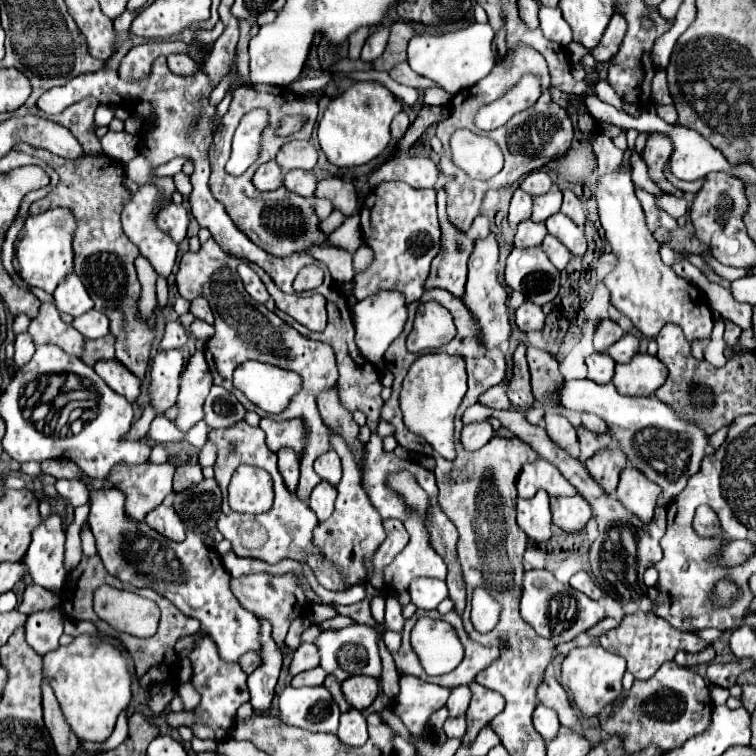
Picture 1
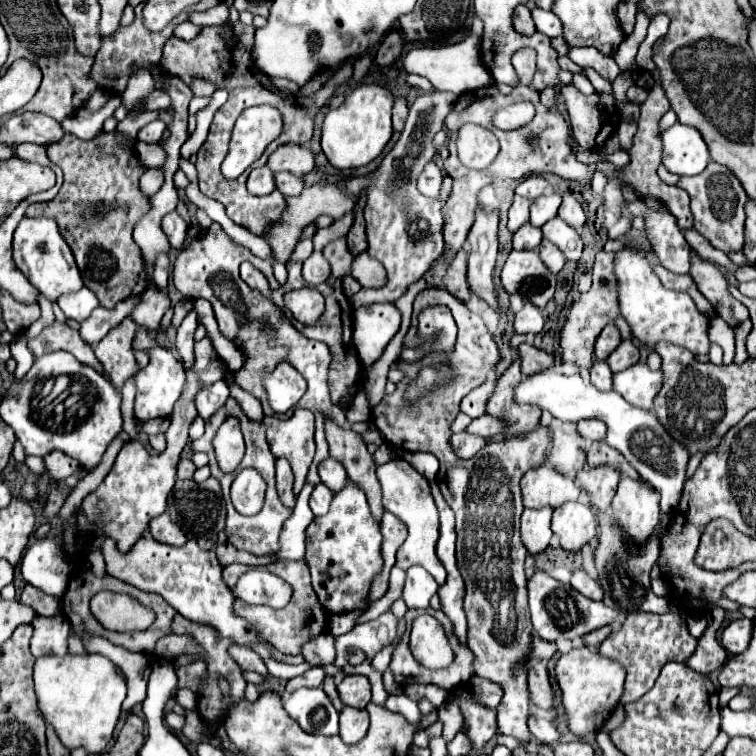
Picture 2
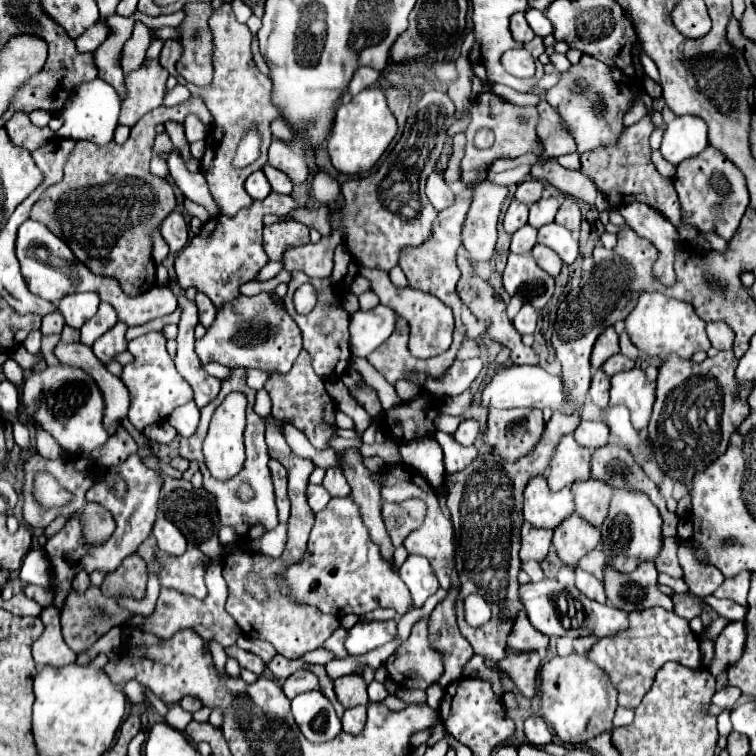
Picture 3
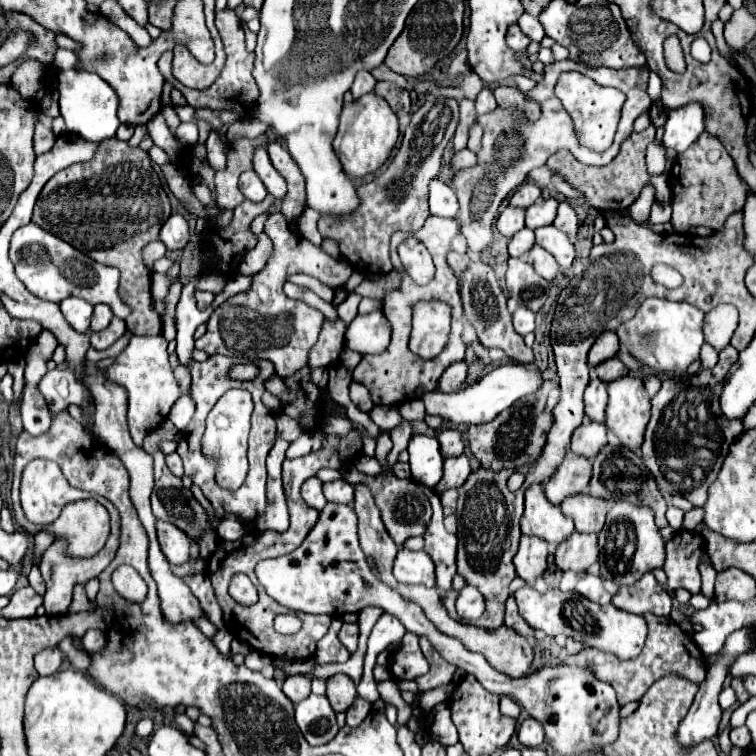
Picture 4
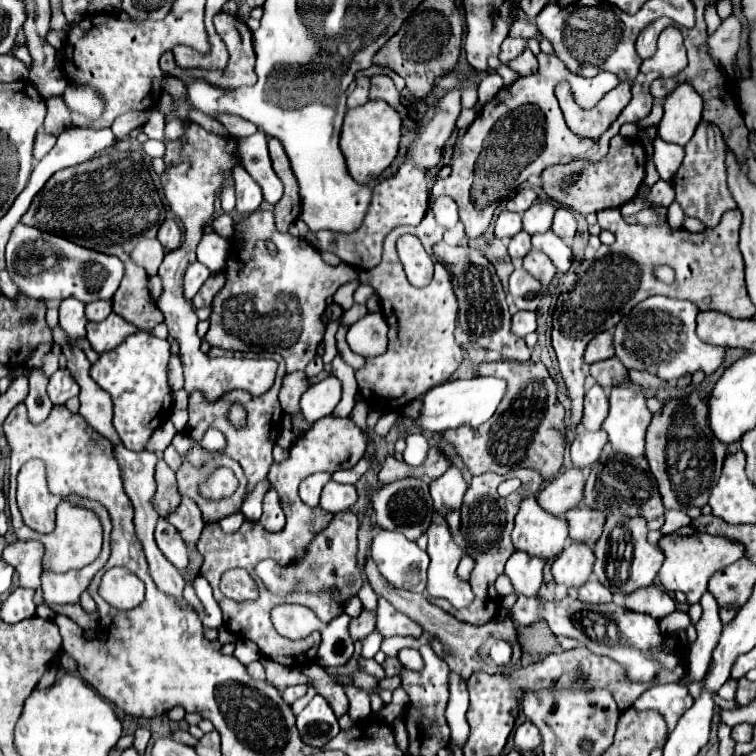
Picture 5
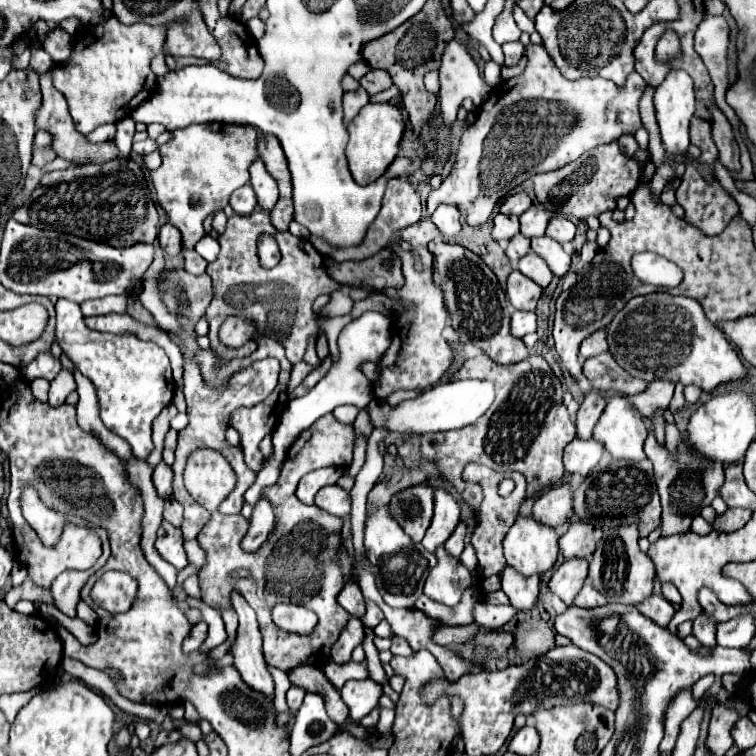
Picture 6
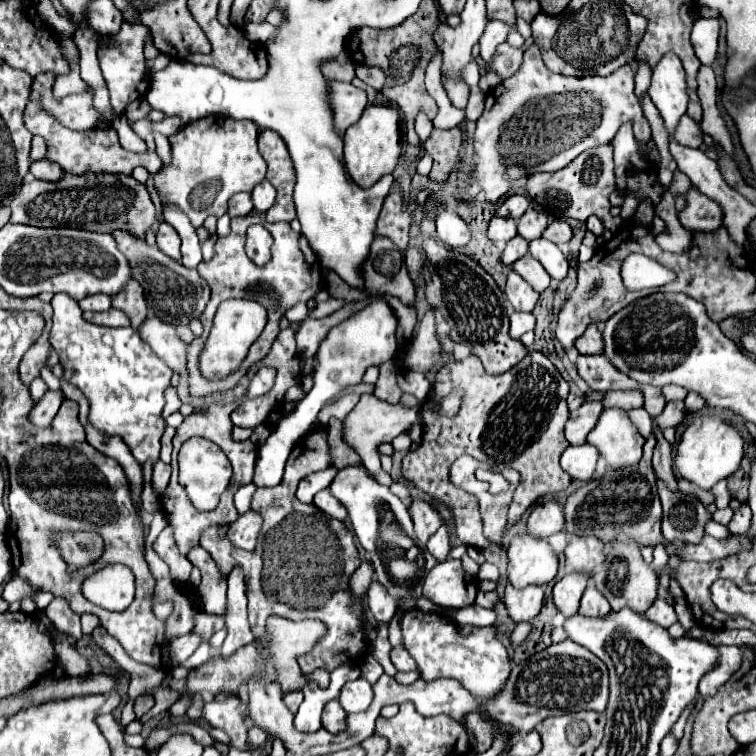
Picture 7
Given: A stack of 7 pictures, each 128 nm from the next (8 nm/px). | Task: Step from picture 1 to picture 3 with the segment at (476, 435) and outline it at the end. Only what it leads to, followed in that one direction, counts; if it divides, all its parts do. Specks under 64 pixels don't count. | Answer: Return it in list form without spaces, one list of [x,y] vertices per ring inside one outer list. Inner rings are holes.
[[[436,432],[436,440],[440,442],[440,446],[444,450],[444,464],[446,464],[448,474],[464,470],[478,456],[474,446],[468,446],[468,448],[460,446],[446,432]]]

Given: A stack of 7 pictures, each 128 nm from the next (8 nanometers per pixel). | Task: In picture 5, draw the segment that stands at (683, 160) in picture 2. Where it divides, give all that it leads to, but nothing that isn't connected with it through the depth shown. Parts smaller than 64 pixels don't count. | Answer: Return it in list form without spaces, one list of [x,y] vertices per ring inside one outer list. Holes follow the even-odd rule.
[[[678,84],[662,102],[664,116],[658,124],[658,136],[666,142],[684,146],[702,120],[702,98],[692,84]]]

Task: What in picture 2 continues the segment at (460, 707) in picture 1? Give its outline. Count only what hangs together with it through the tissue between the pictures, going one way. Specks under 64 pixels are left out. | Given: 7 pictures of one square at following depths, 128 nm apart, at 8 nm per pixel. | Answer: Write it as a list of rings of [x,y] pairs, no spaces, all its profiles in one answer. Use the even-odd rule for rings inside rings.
[[[444,702],[440,708],[438,708],[438,716],[440,716],[440,722],[444,724],[444,730],[442,730],[442,738],[446,742],[450,742],[458,732],[460,732],[460,726],[462,726],[462,714],[460,714],[460,708],[452,702]]]

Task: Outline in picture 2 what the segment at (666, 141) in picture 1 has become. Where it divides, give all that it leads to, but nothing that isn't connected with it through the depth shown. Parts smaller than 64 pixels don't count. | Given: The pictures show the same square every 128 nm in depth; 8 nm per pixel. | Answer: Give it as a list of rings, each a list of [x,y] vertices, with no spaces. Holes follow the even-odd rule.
[[[656,80],[654,88],[650,90],[646,102],[640,105],[640,120],[638,120],[638,127],[634,138],[632,138],[632,146],[626,150],[630,154],[630,162],[626,166],[622,166],[622,172],[618,174],[618,168],[612,164],[612,162],[598,162],[596,164],[596,170],[604,172],[606,178],[620,178],[622,184],[628,184],[634,188],[634,192],[640,194],[640,198],[654,198],[658,202],[662,202],[668,212],[678,220],[678,226],[680,230],[690,230],[692,228],[692,212],[690,212],[690,200],[688,200],[688,194],[676,186],[668,186],[664,184],[658,174],[656,174],[656,168],[660,166],[662,160],[662,141],[659,134],[659,122],[662,116],[670,110],[670,102],[668,98],[664,96],[664,90],[660,86],[660,82]]]

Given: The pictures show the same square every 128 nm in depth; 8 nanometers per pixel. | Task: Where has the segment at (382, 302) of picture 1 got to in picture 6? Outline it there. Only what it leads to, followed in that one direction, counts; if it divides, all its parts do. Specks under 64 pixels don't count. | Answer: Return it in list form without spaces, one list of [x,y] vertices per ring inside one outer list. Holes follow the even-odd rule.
[[[364,312],[360,318],[356,318],[350,324],[346,324],[346,328],[338,336],[338,356],[332,362],[330,370],[324,374],[324,378],[306,396],[290,400],[286,412],[280,416],[280,420],[278,420],[278,424],[276,424],[276,428],[272,432],[272,448],[274,448],[274,452],[272,452],[270,458],[266,458],[266,462],[264,462],[262,470],[258,472],[258,478],[252,484],[252,488],[248,488],[246,494],[244,494],[244,500],[250,502],[250,506],[254,506],[254,502],[260,500],[260,492],[262,492],[264,486],[278,482],[280,468],[282,468],[282,464],[286,460],[286,452],[290,450],[294,440],[306,428],[310,428],[320,416],[332,412],[340,404],[354,404],[358,408],[366,408],[374,398],[374,393],[371,381],[362,374],[360,366],[364,362],[380,362],[380,358],[388,350],[390,342],[392,342],[390,320],[384,314]]]

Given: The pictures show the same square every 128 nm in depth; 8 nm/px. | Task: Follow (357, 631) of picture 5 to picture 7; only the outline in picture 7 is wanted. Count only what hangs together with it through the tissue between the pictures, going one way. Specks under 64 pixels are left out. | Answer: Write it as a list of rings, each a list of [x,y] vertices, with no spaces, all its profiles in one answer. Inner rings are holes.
[[[372,582],[372,586],[368,588],[368,608],[370,608],[374,620],[390,622],[398,612],[396,606],[398,606],[396,598],[390,596],[380,582]]]

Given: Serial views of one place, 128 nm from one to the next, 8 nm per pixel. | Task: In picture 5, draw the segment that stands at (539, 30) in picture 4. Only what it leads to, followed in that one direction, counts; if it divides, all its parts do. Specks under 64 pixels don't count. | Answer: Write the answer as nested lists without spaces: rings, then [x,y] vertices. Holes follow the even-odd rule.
[[[514,20],[510,24],[510,32],[508,36],[516,36],[516,38],[532,38],[538,32],[534,22],[522,22],[522,20]]]

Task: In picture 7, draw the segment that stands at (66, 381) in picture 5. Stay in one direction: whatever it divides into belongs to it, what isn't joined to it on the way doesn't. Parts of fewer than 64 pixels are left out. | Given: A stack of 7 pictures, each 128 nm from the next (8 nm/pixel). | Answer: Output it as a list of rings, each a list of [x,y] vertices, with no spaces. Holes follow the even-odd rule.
[[[48,390],[48,392],[34,404],[34,408],[30,410],[30,414],[28,414],[30,422],[32,422],[36,428],[48,428],[48,426],[52,424],[54,416],[56,416],[56,412],[58,412],[62,400],[64,400],[64,396],[62,396],[60,390],[58,390],[58,392]]]

